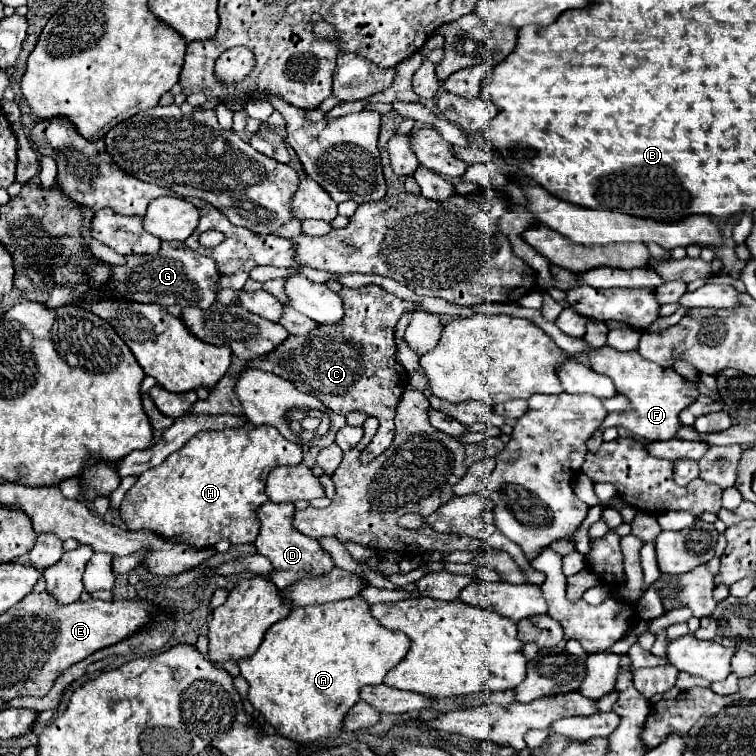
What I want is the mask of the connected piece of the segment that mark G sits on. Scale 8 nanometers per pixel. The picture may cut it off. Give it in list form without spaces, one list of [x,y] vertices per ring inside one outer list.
[[[180,241],[162,243],[160,251],[154,255],[128,255],[122,267],[112,267],[112,293],[116,297],[126,297],[140,303],[158,303],[160,307],[180,305],[180,307],[200,307],[208,309],[216,303],[218,295],[216,263],[212,257],[204,257],[188,249]]]

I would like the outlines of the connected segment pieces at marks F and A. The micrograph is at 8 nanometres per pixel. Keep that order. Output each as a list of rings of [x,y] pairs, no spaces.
[[[600,347],[600,349],[592,349],[590,351],[590,367],[596,373],[608,375],[614,381],[614,387],[618,393],[626,395],[632,403],[632,409],[623,412],[613,412],[607,415],[600,429],[608,429],[622,425],[628,431],[632,431],[636,437],[640,439],[648,439],[648,441],[656,441],[656,439],[672,439],[676,437],[680,425],[680,411],[686,409],[700,393],[696,389],[696,385],[688,379],[684,379],[682,375],[678,375],[674,369],[664,369],[648,359],[644,359],[638,351],[616,351],[612,347]]]
[[[350,597],[334,603],[294,607],[292,613],[274,623],[254,655],[238,661],[240,675],[250,683],[248,701],[264,715],[278,735],[300,745],[326,743],[344,733],[342,719],[354,703],[360,701],[360,687],[380,685],[386,673],[406,655],[410,639],[404,633],[394,633],[382,627],[368,611],[368,603],[360,597]]]

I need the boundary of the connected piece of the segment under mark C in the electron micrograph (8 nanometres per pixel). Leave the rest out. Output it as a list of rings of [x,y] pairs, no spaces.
[[[378,285],[358,289],[344,287],[340,297],[344,303],[344,319],[340,323],[320,325],[306,337],[292,335],[276,351],[266,355],[264,361],[248,361],[248,367],[260,367],[292,381],[296,389],[318,397],[334,413],[348,415],[360,411],[368,417],[376,417],[380,421],[378,433],[360,453],[360,461],[370,463],[394,439],[394,411],[408,385],[408,373],[394,357],[394,327],[400,315],[408,309],[416,309],[416,305],[398,299]]]

